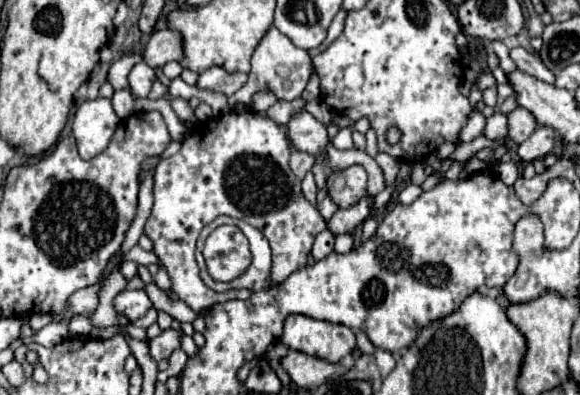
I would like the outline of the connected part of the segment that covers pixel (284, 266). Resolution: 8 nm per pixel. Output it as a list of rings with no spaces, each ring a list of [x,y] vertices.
[[[230,111],[218,119],[210,119],[204,123],[196,123],[186,139],[182,141],[182,147],[176,155],[168,159],[160,159],[160,163],[154,169],[154,207],[146,221],[144,233],[154,243],[154,255],[162,261],[166,267],[166,273],[172,281],[172,291],[182,299],[192,311],[200,313],[206,307],[212,307],[214,303],[238,299],[238,293],[214,293],[210,291],[198,271],[198,263],[194,259],[196,251],[196,239],[204,225],[208,225],[218,215],[228,215],[242,219],[250,223],[252,227],[260,229],[272,247],[272,283],[284,281],[290,273],[302,269],[306,265],[306,255],[312,249],[314,237],[326,229],[326,221],[320,217],[320,213],[304,199],[300,179],[290,171],[290,141],[284,133],[284,129],[274,123],[268,115],[256,113],[256,111],[244,111],[236,113]]]

